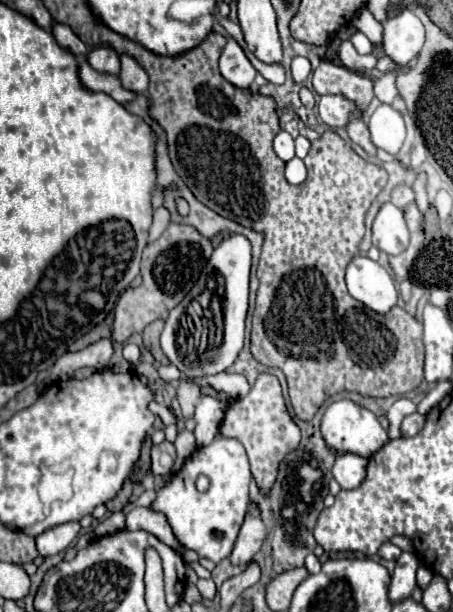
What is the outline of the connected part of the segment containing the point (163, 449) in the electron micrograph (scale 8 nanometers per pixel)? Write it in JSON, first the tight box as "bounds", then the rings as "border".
{"bounds":[152,441,176,475],"border":[[[164,441],[160,445],[152,447],[152,473],[154,475],[168,475],[172,473],[172,465],[176,459],[174,445]]]}

